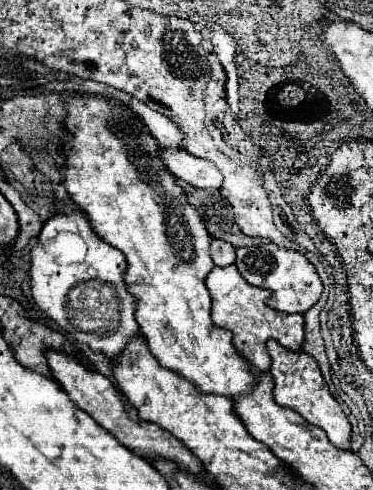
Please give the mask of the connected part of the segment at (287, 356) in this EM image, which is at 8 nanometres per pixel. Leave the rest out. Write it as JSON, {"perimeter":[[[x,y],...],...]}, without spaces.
{"perimeter":[[[268,340],[268,354],[272,356],[270,374],[272,374],[272,380],[274,380],[274,400],[276,400],[276,404],[298,412],[306,422],[322,428],[328,434],[328,440],[336,448],[352,450],[352,444],[350,444],[352,426],[350,426],[346,414],[342,412],[342,406],[330,394],[328,386],[326,386],[326,382],[324,382],[324,378],[318,370],[316,360],[306,352],[286,350],[276,340]]]}

